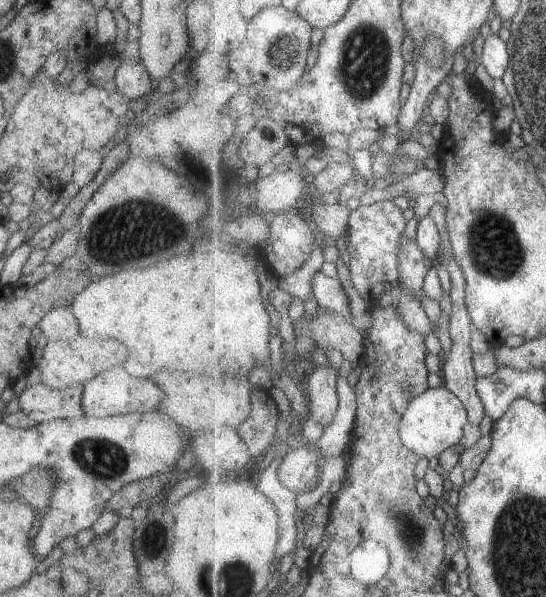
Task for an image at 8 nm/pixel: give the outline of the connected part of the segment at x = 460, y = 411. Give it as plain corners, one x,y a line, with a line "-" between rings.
447,385
430,388
418,396
402,420
402,437
405,444
427,459
441,456
451,446
461,445
466,426
470,423
470,412
466,404

